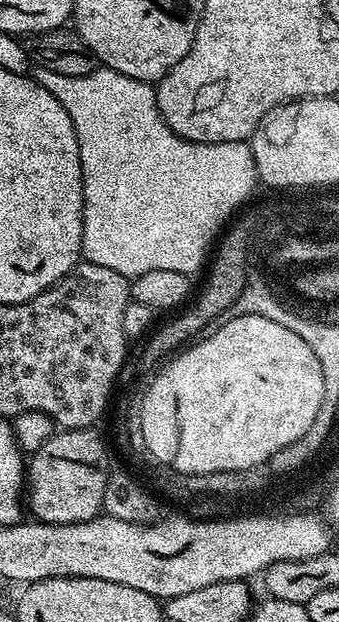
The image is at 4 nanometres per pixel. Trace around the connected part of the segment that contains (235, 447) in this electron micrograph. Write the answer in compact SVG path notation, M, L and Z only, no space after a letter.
M260 315L221 322L214 333L182 348L169 363L144 390L142 437L144 452L149 452L166 470L178 474L243 472L272 462L275 451L283 451L287 443L307 435L323 403L323 370L311 347L295 331L287 331L283 323L273 323Z

